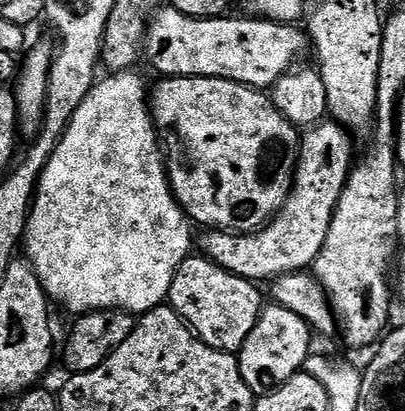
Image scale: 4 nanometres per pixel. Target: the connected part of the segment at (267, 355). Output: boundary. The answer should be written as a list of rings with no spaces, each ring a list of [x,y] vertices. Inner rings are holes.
[[[278,303],[265,307],[254,330],[250,330],[250,338],[246,338],[238,353],[240,373],[250,391],[253,394],[273,392],[301,371],[314,348],[312,336],[313,329],[298,314],[286,310]]]

